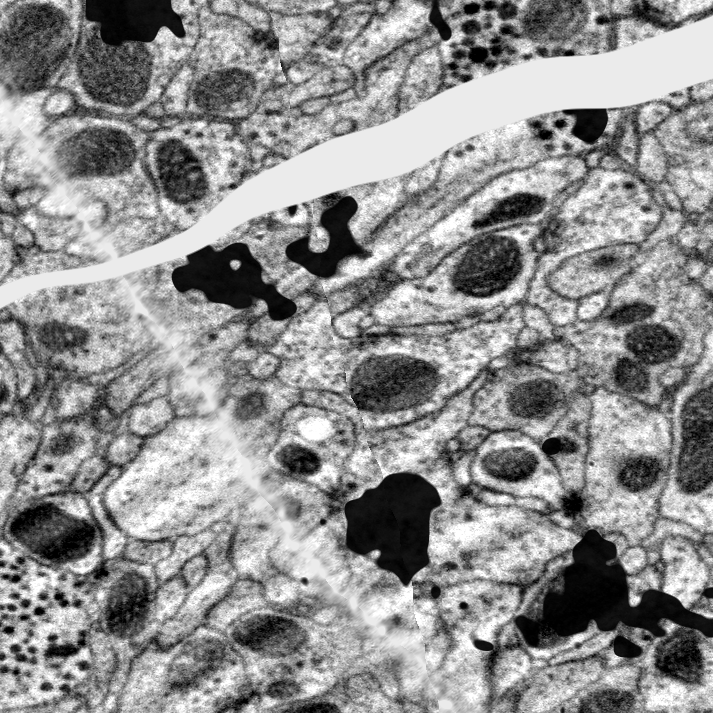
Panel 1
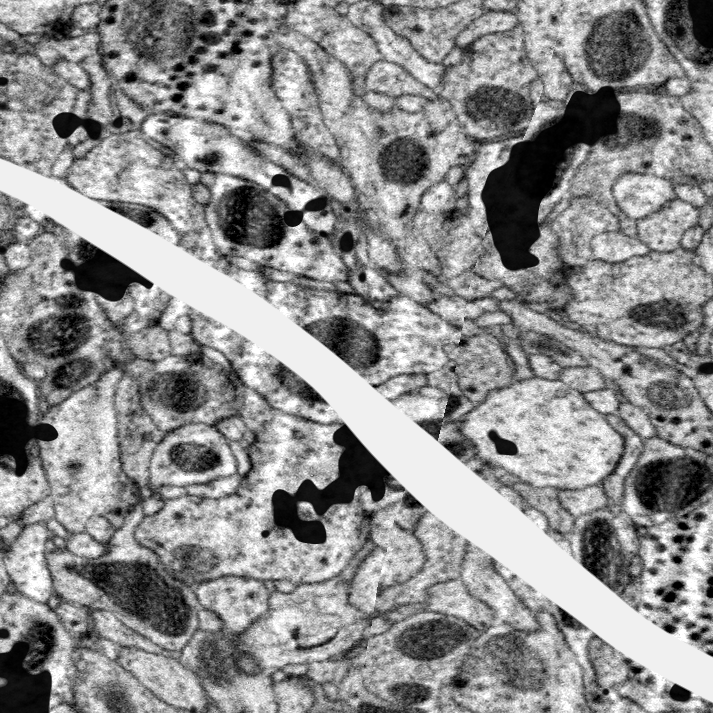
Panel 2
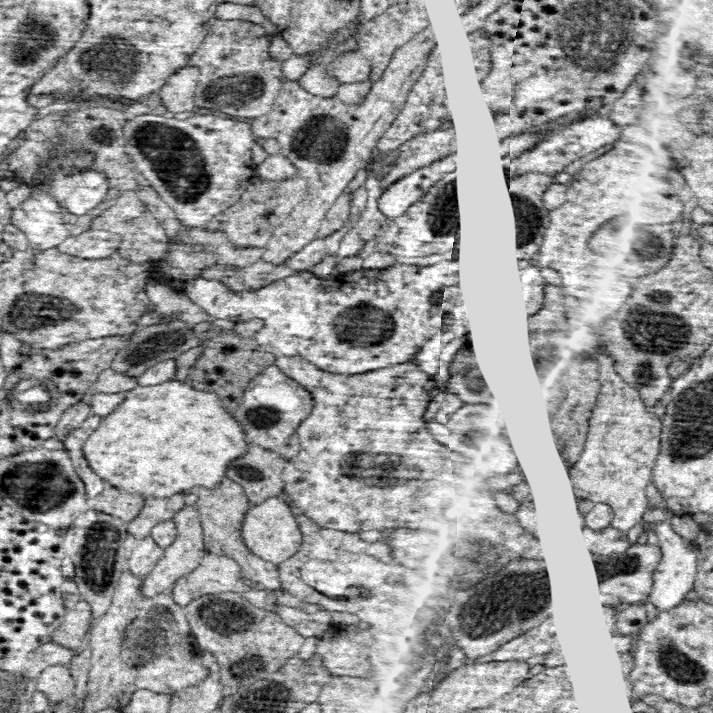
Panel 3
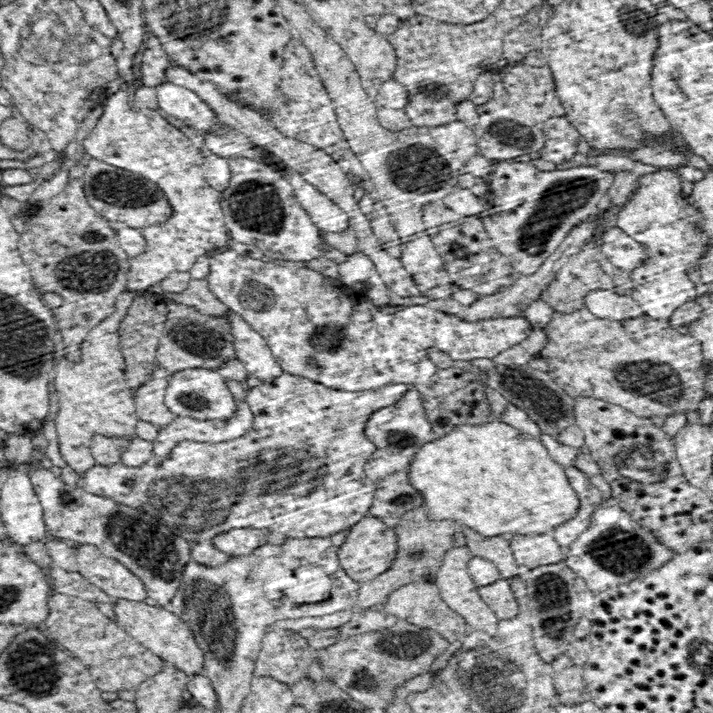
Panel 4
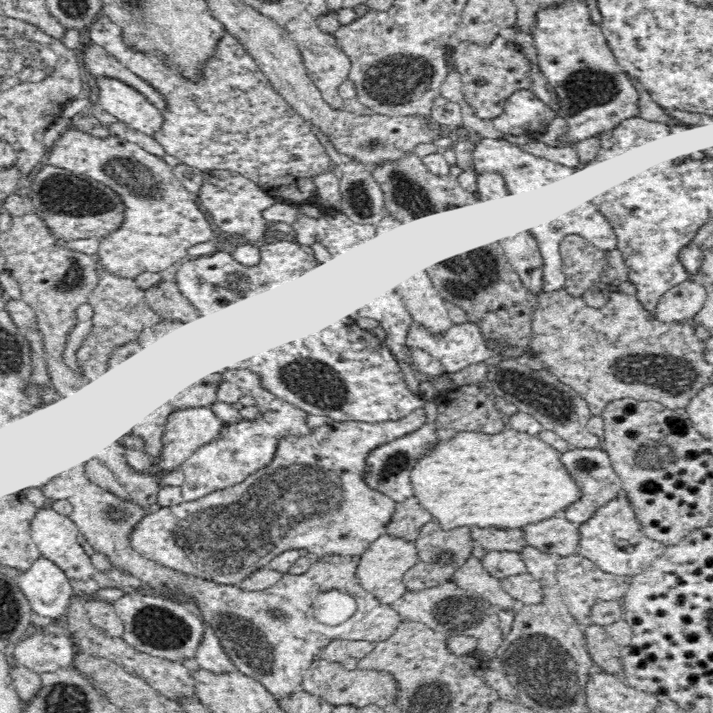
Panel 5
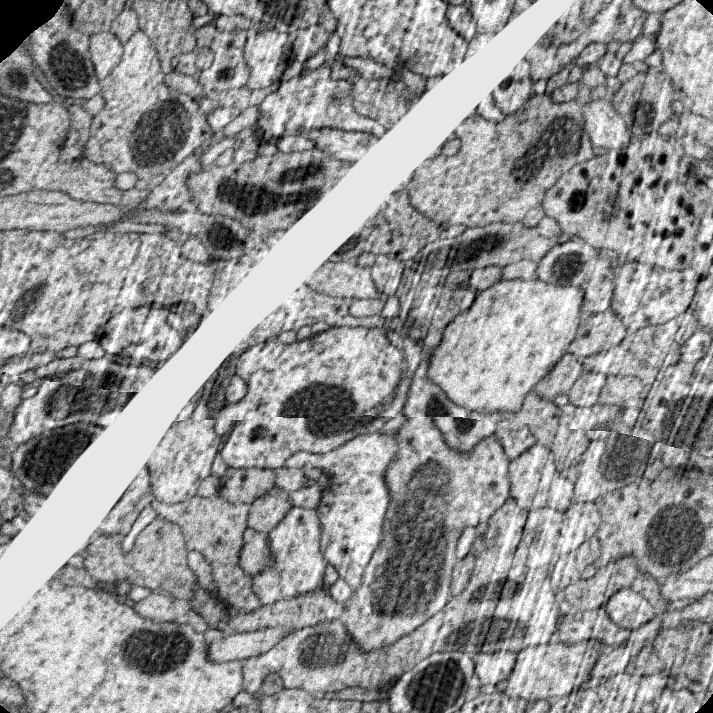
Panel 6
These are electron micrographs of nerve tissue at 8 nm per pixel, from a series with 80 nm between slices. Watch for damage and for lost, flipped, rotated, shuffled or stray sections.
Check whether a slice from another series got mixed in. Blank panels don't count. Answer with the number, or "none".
none

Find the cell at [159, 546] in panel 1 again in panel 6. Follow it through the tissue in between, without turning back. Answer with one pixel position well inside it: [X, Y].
[601, 332]

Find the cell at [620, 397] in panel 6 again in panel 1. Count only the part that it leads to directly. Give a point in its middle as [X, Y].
[171, 595]

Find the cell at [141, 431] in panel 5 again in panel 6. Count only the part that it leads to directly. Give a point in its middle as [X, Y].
[254, 553]

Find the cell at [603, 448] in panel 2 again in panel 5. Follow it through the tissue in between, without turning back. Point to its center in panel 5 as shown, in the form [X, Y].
[504, 480]

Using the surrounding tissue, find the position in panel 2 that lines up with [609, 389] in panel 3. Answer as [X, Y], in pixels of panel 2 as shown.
[96, 398]

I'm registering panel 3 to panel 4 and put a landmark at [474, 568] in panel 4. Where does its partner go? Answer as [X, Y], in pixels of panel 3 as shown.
[175, 530]

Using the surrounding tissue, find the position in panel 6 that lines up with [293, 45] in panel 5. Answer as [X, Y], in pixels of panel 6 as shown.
[59, 191]

